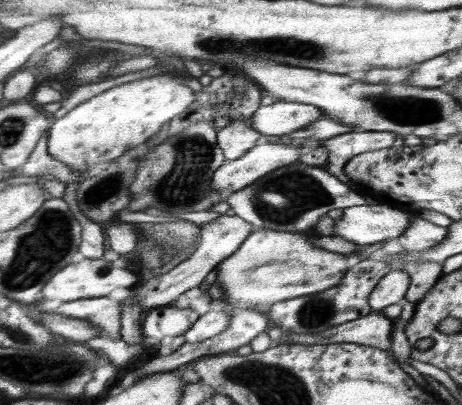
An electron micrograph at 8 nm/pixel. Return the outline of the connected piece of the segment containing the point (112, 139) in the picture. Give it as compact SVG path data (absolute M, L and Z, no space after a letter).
M176 70L165 72L158 76L152 76L152 78L142 78L142 80L130 82L130 84L122 84L116 88L108 86L106 90L100 90L98 96L91 97L86 102L78 104L76 108L72 108L61 118L53 120L48 130L48 154L69 166L72 171L85 174L99 162L117 159L134 146L141 146L153 134L156 134L165 122L180 115L194 102L195 92L184 85L184 78L188 76L182 76L182 74L178 76L178 74L180 73Z

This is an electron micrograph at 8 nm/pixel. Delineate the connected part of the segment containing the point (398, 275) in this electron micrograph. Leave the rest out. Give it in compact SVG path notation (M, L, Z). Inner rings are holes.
M392 269L379 280L376 288L370 293L370 308L373 311L381 311L390 304L401 303L405 299L410 281L407 272Z

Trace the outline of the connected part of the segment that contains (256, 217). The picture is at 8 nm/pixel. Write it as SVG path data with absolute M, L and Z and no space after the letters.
M300 160L283 164L280 168L266 173L246 188L229 194L225 200L236 215L251 224L252 231L266 228L283 233L302 233L311 230L330 210L368 205L364 195L350 189L326 168L308 166Z

